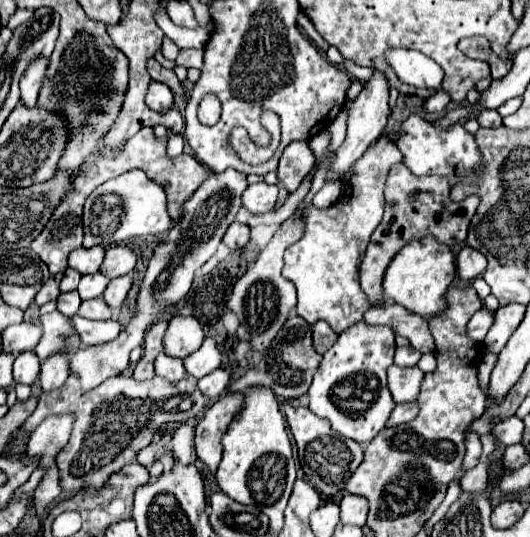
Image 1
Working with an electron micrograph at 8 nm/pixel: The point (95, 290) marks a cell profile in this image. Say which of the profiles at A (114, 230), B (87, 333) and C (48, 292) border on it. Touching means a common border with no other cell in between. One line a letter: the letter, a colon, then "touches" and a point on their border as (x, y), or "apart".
A: apart
B: apart
C: apart

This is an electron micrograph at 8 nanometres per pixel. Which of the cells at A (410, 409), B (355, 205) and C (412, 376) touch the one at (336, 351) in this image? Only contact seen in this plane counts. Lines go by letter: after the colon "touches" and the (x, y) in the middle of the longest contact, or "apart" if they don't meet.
A: touches (389, 415)
B: touches (349, 325)
C: touches (387, 385)

